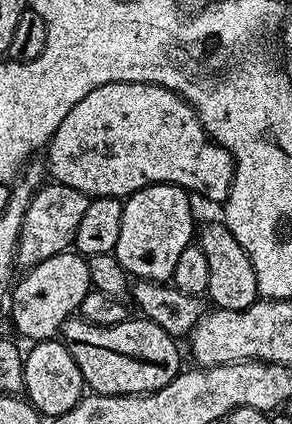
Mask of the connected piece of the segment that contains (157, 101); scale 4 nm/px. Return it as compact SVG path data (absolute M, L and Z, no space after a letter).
M117 81L116 83L108 83L104 87L96 87L96 91L88 91L88 95L84 95L84 99L80 99L80 103L76 103L76 107L72 107L72 111L68 111L68 115L64 115L64 123L60 123L60 127L51 135L44 156L46 156L47 162L45 161L45 164L48 166L49 176L51 173L54 176L51 178L57 184L76 187L76 191L84 191L87 197L91 199L95 197L120 197L125 199L149 185L181 185L187 191L193 191L195 194L197 194L196 192L203 193L208 200L222 203L225 202L226 196L230 194L232 179L234 178L233 155L224 147L216 144L206 134L198 118L198 112L183 97L177 97L162 85L149 85L148 83Z

